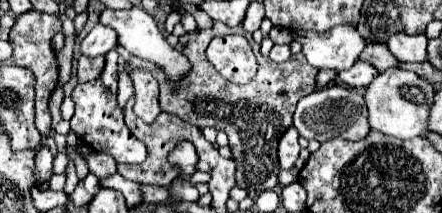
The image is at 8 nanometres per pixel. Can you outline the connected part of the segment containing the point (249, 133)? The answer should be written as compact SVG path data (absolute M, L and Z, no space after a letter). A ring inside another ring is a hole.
M215 21L213 29L205 29L205 31L197 29L193 33L185 33L183 37L179 37L177 51L185 53L191 61L191 73L189 77L185 77L183 83L169 83L157 66L137 57L127 61L124 70L129 75L137 68L148 70L153 74L161 89L159 93L161 111L173 113L181 117L185 123L191 123L195 127L215 127L229 135L229 147L235 161L235 179L241 189L247 189L247 191L273 189L277 185L277 173L279 173L277 143L285 133L285 129L293 125L293 113L295 113L297 101L317 89L315 77L319 71L313 65L309 65L301 53L291 55L285 63L273 63L271 59L259 53L259 45L253 41L251 35L243 31L241 25L231 29L219 21ZM229 33L243 35L249 41L259 61L259 69L247 85L229 83L215 71L215 67L205 57L205 49L211 43L211 39L219 35L229 35Z

